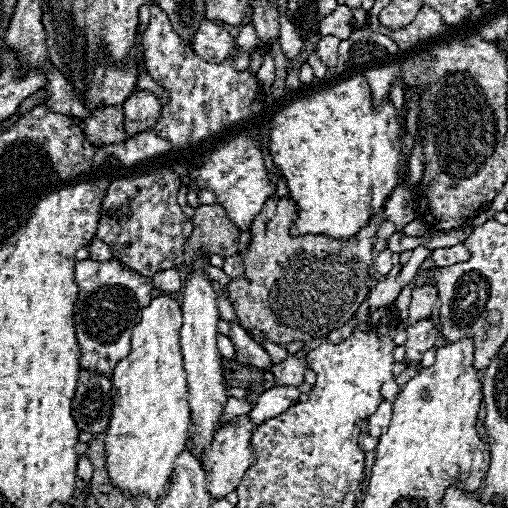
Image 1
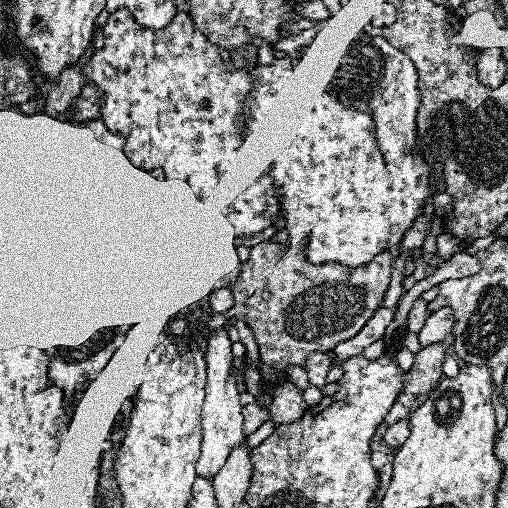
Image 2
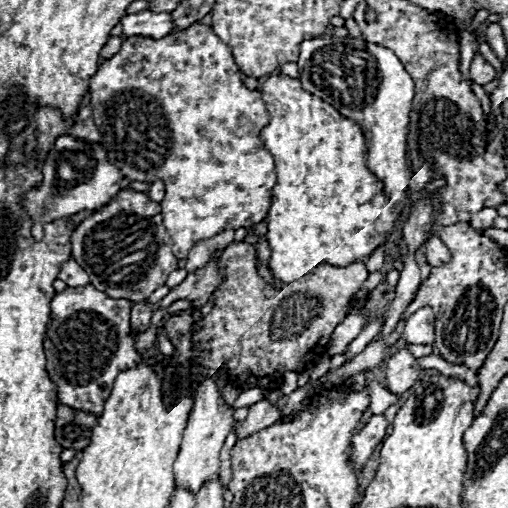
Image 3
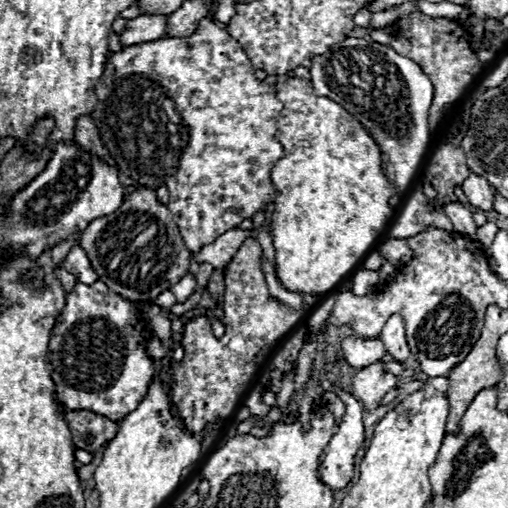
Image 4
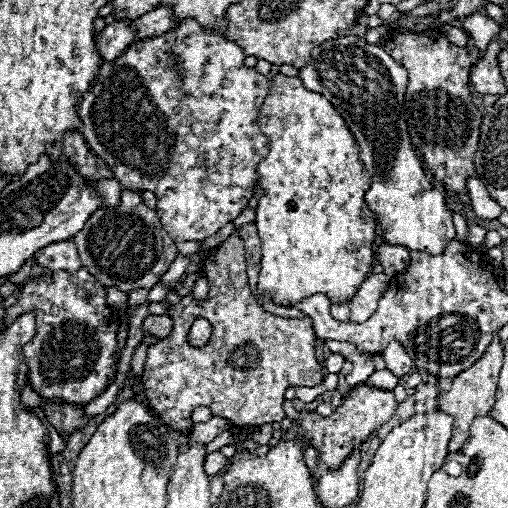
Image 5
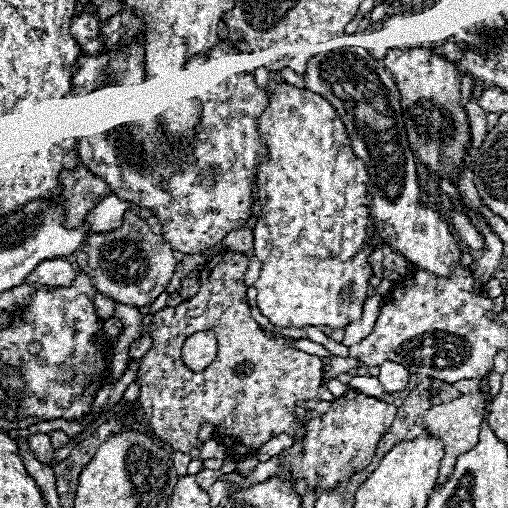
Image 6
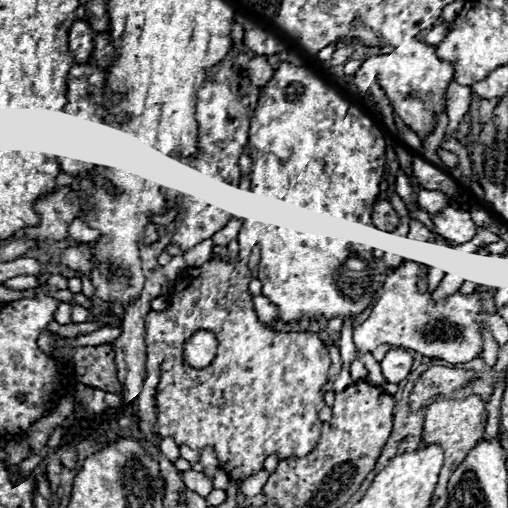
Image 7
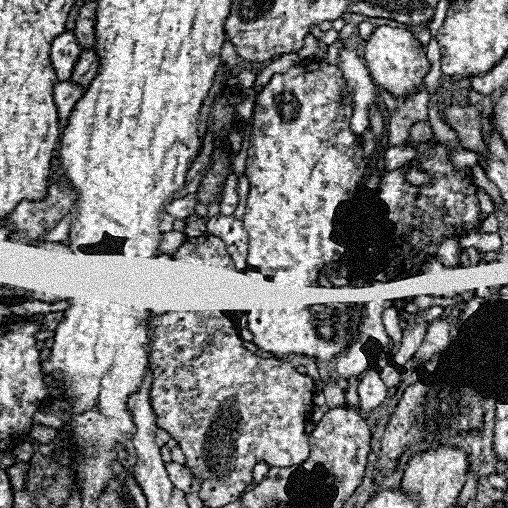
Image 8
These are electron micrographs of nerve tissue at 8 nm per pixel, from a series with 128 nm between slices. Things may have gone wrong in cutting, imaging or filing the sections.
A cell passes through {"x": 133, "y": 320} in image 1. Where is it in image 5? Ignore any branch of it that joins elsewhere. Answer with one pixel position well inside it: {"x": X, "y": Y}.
{"x": 73, "y": 357}

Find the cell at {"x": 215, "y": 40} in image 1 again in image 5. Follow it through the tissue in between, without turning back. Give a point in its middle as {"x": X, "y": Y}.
{"x": 115, "y": 39}

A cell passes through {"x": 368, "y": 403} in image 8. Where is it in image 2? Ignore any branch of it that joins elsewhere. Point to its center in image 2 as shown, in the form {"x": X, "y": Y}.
{"x": 439, "y": 324}

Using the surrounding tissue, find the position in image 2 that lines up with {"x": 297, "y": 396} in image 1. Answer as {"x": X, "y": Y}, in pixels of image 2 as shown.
{"x": 315, "y": 400}

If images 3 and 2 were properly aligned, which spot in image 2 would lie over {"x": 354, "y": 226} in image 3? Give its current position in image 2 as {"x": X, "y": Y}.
{"x": 385, "y": 219}

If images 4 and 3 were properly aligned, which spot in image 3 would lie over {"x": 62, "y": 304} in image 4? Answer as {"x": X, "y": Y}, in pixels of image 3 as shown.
{"x": 45, "y": 306}

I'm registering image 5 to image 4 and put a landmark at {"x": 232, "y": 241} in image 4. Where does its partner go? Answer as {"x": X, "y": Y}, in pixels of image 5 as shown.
{"x": 225, "y": 236}

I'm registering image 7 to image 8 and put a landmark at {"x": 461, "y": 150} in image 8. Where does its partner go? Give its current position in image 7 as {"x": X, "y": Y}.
{"x": 462, "y": 162}

